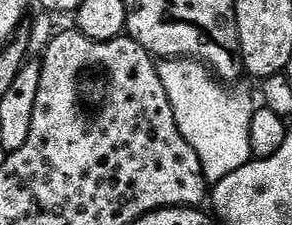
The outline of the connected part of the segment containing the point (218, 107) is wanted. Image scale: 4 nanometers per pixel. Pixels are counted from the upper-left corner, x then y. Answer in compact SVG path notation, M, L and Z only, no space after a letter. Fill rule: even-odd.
M164 59L157 65L157 75L166 89L180 134L196 153L201 150L197 142L205 146L207 138L217 138L233 126L247 126L247 131L251 132L251 124L257 116L252 98L247 94L241 99L233 94L228 95L204 63L196 59Z

